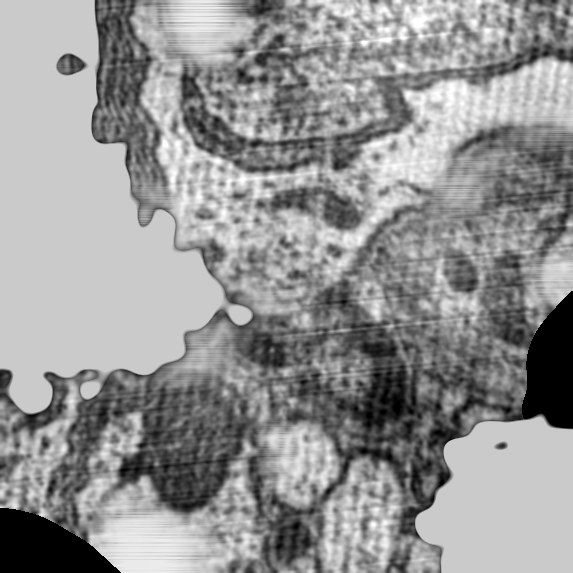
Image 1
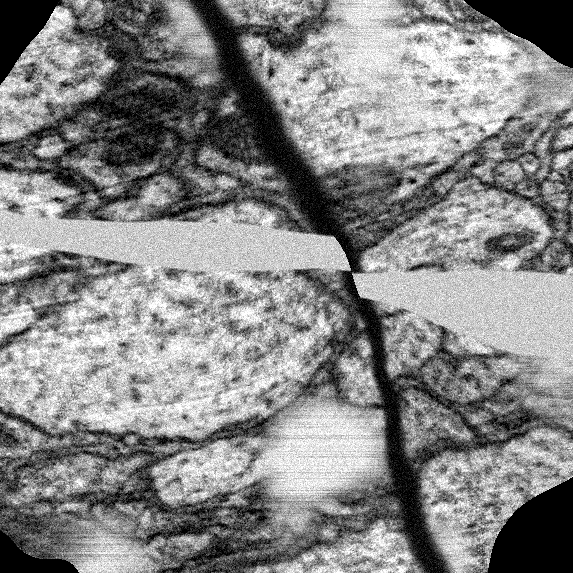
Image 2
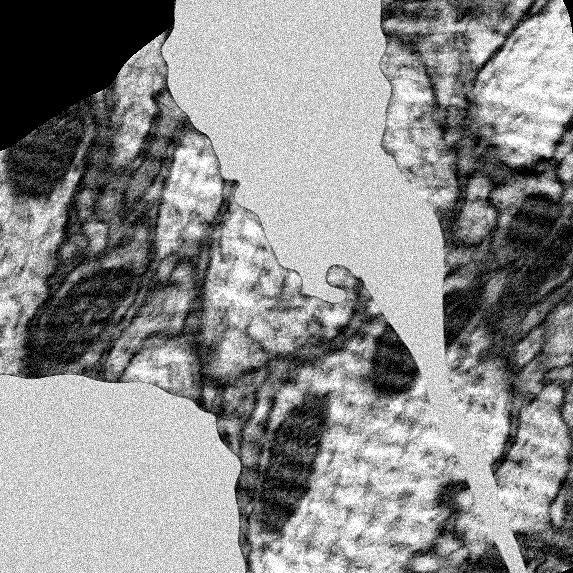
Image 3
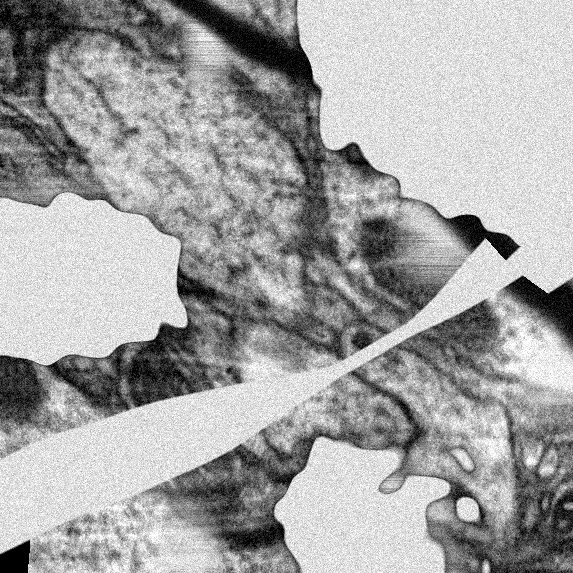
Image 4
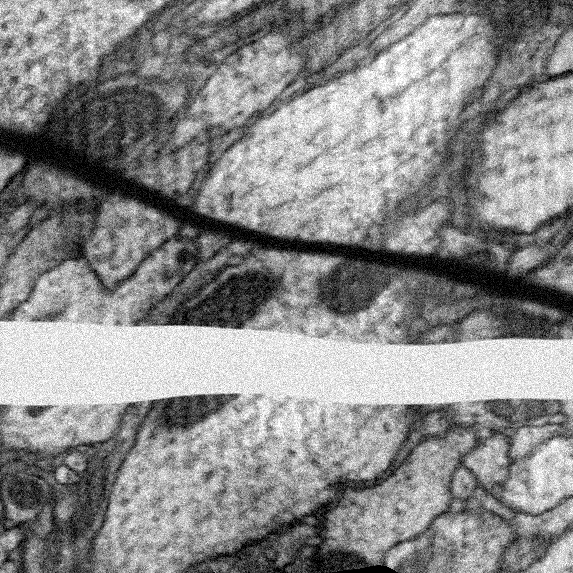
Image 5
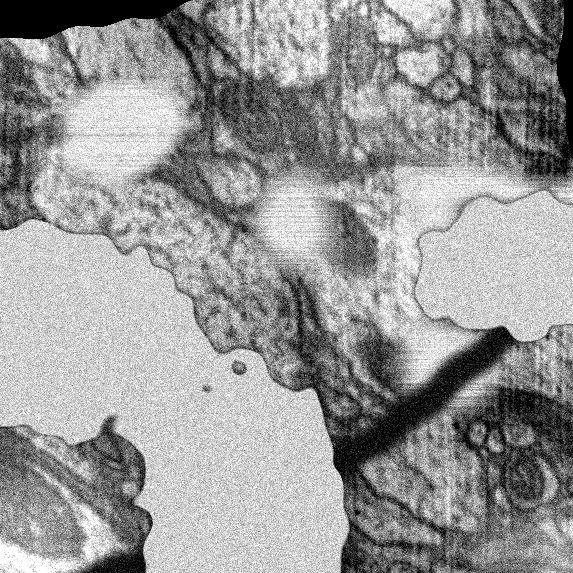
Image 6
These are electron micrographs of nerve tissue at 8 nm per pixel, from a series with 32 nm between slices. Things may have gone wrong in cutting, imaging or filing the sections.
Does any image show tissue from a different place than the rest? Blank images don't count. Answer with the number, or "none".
1

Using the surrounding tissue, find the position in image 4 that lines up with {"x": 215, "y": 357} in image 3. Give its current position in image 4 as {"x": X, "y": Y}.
{"x": 271, "y": 302}

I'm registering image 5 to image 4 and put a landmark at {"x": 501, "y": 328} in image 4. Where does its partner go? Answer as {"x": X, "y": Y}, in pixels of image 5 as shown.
{"x": 180, "y": 430}

